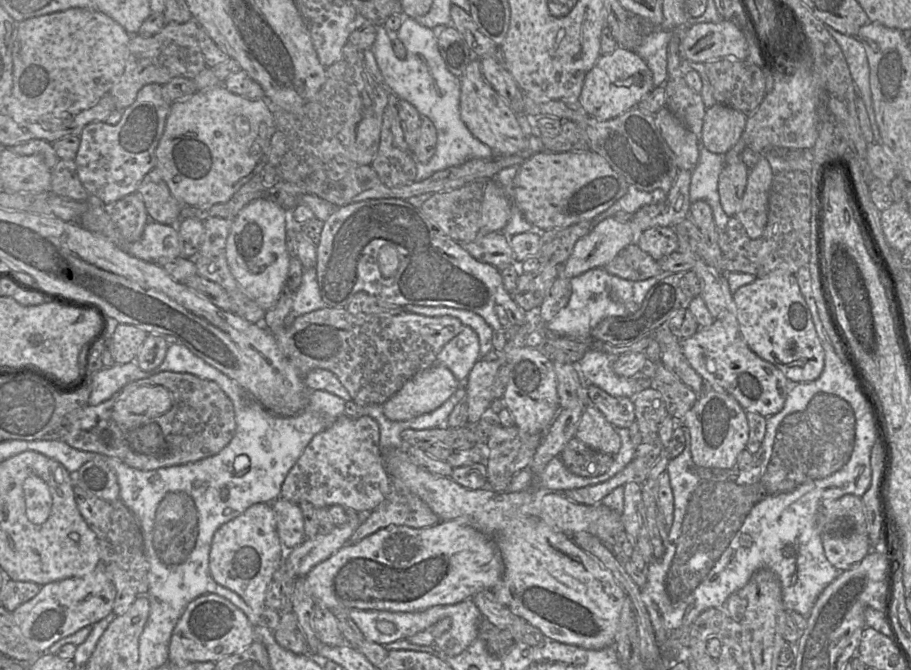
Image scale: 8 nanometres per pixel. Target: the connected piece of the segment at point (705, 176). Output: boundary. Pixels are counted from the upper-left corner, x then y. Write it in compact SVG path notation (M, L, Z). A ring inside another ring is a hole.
M699 140L699 160L692 170L689 198L691 203L703 200L712 209L714 223L718 231L724 231L729 216L723 210L718 193L720 173L724 167L724 155L707 150Z

